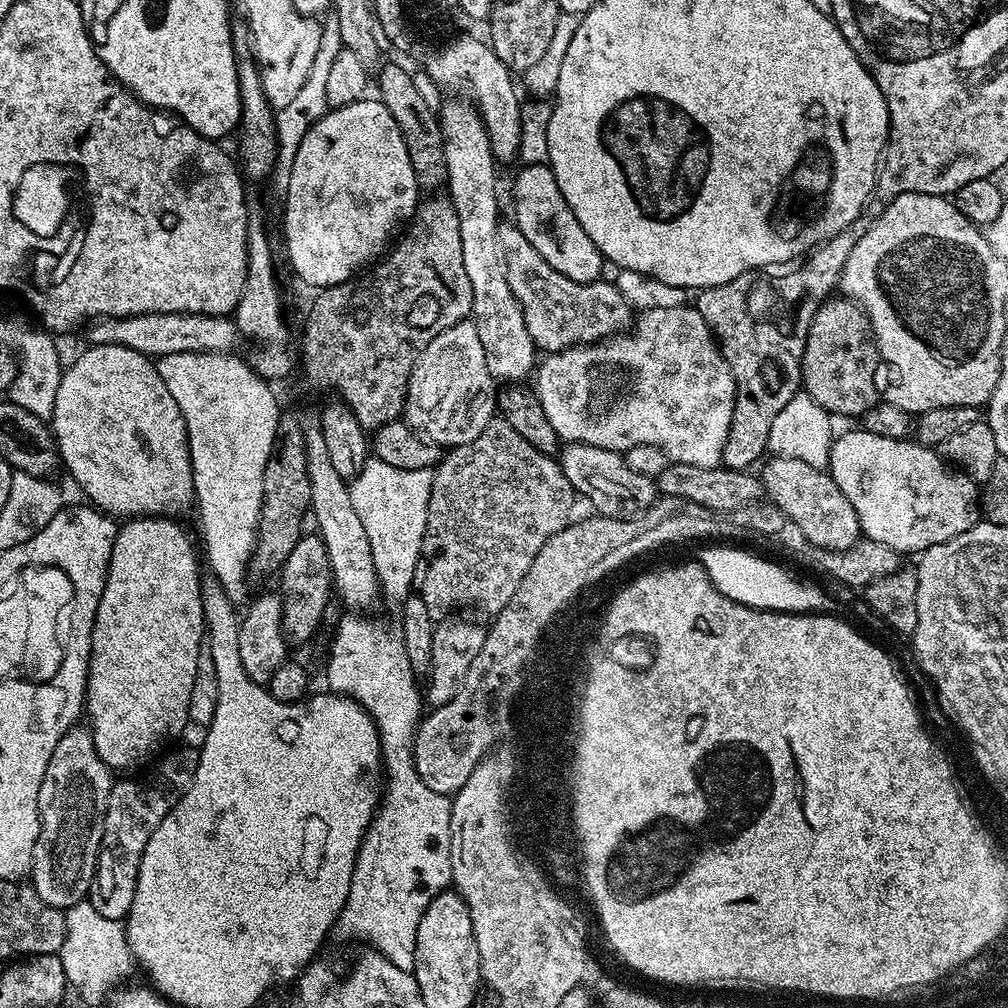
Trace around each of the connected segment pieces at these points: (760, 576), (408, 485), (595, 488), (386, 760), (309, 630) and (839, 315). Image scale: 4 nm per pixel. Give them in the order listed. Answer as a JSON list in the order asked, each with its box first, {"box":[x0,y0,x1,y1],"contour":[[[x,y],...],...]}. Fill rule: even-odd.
[{"box":[698,544,838,614],"contour":[[[717,544],[704,549],[698,562],[707,572],[707,576],[722,594],[742,605],[748,605],[751,608],[766,609],[771,612],[810,612],[813,614],[832,614],[838,609],[837,600],[830,596],[824,589],[812,582],[798,580],[792,573],[776,562],[772,562],[762,556],[758,556],[748,550],[734,547],[734,544]]]},{"box":[350,458,432,602],"contour":[[[369,458],[360,473],[350,481],[350,498],[358,518],[362,518],[366,538],[370,538],[370,554],[374,554],[380,591],[397,602],[408,599],[422,564],[432,474],[431,468],[398,470],[398,466],[386,466],[386,462]]]},{"box":[558,442,658,510],"contour":[[[571,442],[565,443],[558,453],[558,463],[560,468],[566,474],[566,478],[572,483],[573,489],[577,493],[580,492],[584,496],[589,496],[594,503],[597,504],[597,509],[616,510],[623,500],[636,500],[636,504],[640,510],[647,510],[656,503],[658,499],[658,484],[653,477],[643,476],[634,470],[630,470],[630,466],[624,461],[621,453],[614,450],[606,450],[602,446],[590,446],[589,444],[574,444]]]},{"box":[328,614,452,973],"contour":[[[348,614],[340,624],[332,640],[332,653],[328,656],[329,686],[333,693],[357,700],[372,716],[380,731],[380,758],[382,761],[382,799],[373,815],[372,825],[366,830],[364,841],[356,855],[354,878],[350,878],[350,894],[336,925],[332,927],[331,939],[344,944],[362,936],[370,940],[375,951],[381,952],[400,970],[415,973],[416,935],[418,922],[426,914],[426,908],[439,892],[452,884],[452,855],[450,854],[450,814],[452,802],[449,797],[434,794],[426,782],[416,773],[412,757],[412,743],[416,737],[416,725],[422,719],[422,688],[419,688],[416,671],[406,658],[406,646],[399,631],[387,628],[376,620],[364,620],[363,615]]]},{"box":[278,534,334,645],"contour":[[[305,534],[300,537],[298,546],[290,550],[283,568],[278,573],[280,584],[284,587],[284,634],[293,645],[304,644],[319,628],[328,608],[328,595],[334,592],[332,567],[324,539],[319,534]]]},{"box":[800,299,881,418],"contour":[[[836,299],[825,300],[810,322],[800,367],[802,388],[833,417],[860,418],[878,402],[876,364],[881,363],[880,354],[863,310],[853,300]]]}]

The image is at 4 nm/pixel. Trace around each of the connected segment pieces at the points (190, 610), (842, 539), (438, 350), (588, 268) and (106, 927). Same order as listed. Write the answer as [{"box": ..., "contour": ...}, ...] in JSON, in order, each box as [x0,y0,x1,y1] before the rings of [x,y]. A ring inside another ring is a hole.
[{"box":[86,516,206,774],"contour":[[[137,516],[137,517],[135,517],[135,518],[132,518],[132,519],[129,519],[129,520],[128,520],[128,521],[127,521],[127,523],[125,523],[125,524],[128,524],[128,525],[126,525],[126,526],[125,526],[125,528],[124,528],[124,525],[123,525],[123,527],[121,527],[121,528],[120,528],[120,529],[119,529],[119,531],[117,531],[117,533],[116,533],[116,538],[115,538],[115,540],[113,540],[113,542],[112,542],[112,553],[111,553],[111,554],[110,554],[110,562],[109,562],[109,563],[108,563],[108,573],[107,573],[107,574],[106,574],[106,586],[105,586],[105,587],[104,587],[104,589],[103,589],[103,590],[102,590],[102,598],[101,598],[101,599],[100,599],[100,601],[99,601],[99,602],[98,602],[98,614],[97,614],[97,615],[96,615],[96,617],[95,617],[95,618],[94,618],[94,630],[93,630],[93,631],[92,631],[92,653],[91,653],[91,654],[90,654],[90,658],[89,658],[89,659],[88,659],[88,690],[87,690],[87,693],[86,693],[86,720],[87,720],[87,716],[88,716],[88,720],[89,720],[89,721],[88,721],[88,720],[87,720],[87,723],[88,723],[88,724],[89,724],[89,725],[90,725],[90,727],[91,727],[91,729],[92,729],[92,737],[93,737],[93,738],[94,738],[94,750],[98,750],[98,758],[102,758],[102,762],[103,762],[103,763],[104,763],[104,765],[106,765],[106,766],[107,766],[107,767],[108,767],[108,769],[109,769],[109,770],[111,770],[111,771],[112,771],[112,772],[113,772],[113,773],[116,773],[116,774],[124,774],[124,773],[127,773],[127,772],[124,772],[124,771],[126,771],[126,770],[127,770],[127,768],[136,768],[136,767],[138,767],[138,766],[139,766],[139,764],[140,764],[140,763],[142,763],[142,762],[143,762],[143,760],[144,760],[144,759],[146,759],[146,758],[147,758],[147,756],[148,756],[148,755],[150,755],[150,754],[151,754],[151,752],[152,752],[152,751],[154,751],[154,750],[155,750],[155,748],[156,748],[156,747],[158,747],[158,746],[159,746],[159,744],[164,744],[164,743],[166,743],[166,742],[167,742],[167,740],[172,740],[172,739],[174,739],[174,738],[175,738],[175,736],[180,736],[180,735],[182,735],[182,734],[183,734],[183,732],[184,732],[184,727],[186,727],[186,726],[187,726],[187,727],[189,727],[189,724],[190,724],[190,721],[189,721],[189,719],[188,719],[188,711],[189,711],[189,710],[190,710],[190,690],[194,690],[194,674],[198,674],[198,650],[199,650],[199,649],[200,649],[200,646],[201,646],[201,644],[203,644],[203,643],[205,643],[205,640],[206,640],[206,625],[205,625],[205,623],[204,623],[204,611],[203,611],[203,610],[202,610],[202,598],[201,598],[201,597],[200,597],[200,593],[201,593],[201,591],[202,591],[202,575],[201,575],[201,576],[200,576],[200,564],[199,564],[199,562],[198,562],[198,561],[196,561],[196,550],[197,550],[197,554],[198,554],[198,548],[197,548],[197,545],[196,545],[196,548],[195,548],[195,546],[194,546],[194,545],[192,545],[192,540],[191,540],[191,538],[190,538],[190,537],[188,537],[188,536],[187,536],[187,534],[186,534],[186,533],[184,533],[184,532],[183,532],[183,530],[182,530],[182,529],[180,529],[180,523],[181,523],[181,521],[180,521],[180,520],[179,520],[179,519],[176,519],[176,518],[169,518],[169,517],[166,517],[166,516]]]},{"box":[762,456,861,552],"contour":[[[772,456],[769,461],[762,471],[762,488],[767,499],[794,518],[802,534],[806,534],[814,546],[841,552],[861,539],[858,514],[831,474],[823,468],[806,466],[806,462],[798,462],[798,458]]]},{"box":[404,319,498,450],"contour":[[[471,319],[458,322],[434,342],[430,342],[422,350],[422,354],[416,357],[416,365],[410,374],[408,394],[404,403],[404,423],[426,437],[430,442],[439,444],[441,449],[451,450],[474,442],[482,430],[494,419],[498,412],[498,384],[493,380],[488,363],[486,362],[486,350],[482,350],[482,338],[478,338],[478,330]]]},{"box":[512,163,604,284],"contour":[[[547,163],[525,164],[519,170],[521,172],[512,184],[512,208],[516,211],[516,228],[522,230],[526,242],[530,242],[558,274],[566,274],[572,282],[589,284],[601,279],[604,256],[598,246],[594,246],[594,238],[582,230],[582,222],[574,218],[574,210],[570,210],[570,202],[566,202],[562,190],[558,190],[551,168]]]},{"box":[58,903,134,1004],"contour":[[[90,903],[75,904],[64,912],[66,938],[58,953],[62,970],[69,985],[80,991],[80,996],[88,1004],[96,1004],[107,997],[114,986],[119,985],[134,969],[132,951],[128,945],[128,930],[121,921],[102,918]]]}]

